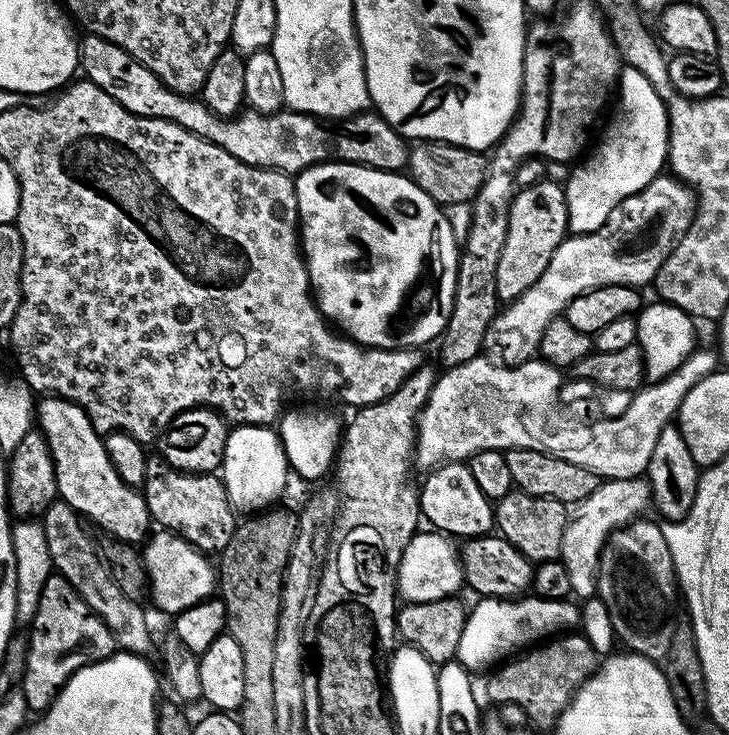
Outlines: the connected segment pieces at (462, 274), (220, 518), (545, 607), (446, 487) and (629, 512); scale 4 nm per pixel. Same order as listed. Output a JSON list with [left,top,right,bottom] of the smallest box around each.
[[438,204,508,369],[142,454,238,553],[454,594,581,674],[420,462,494,538],[560,479,652,598]]

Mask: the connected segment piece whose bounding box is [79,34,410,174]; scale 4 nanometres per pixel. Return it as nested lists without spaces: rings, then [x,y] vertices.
[[[85,35],[80,40],[79,71],[98,86],[114,102],[139,116],[169,120],[187,132],[206,138],[222,150],[234,154],[242,162],[260,168],[276,168],[280,172],[299,174],[311,164],[325,160],[345,160],[348,164],[365,164],[383,172],[407,169],[410,144],[396,129],[390,127],[379,112],[365,110],[343,118],[311,116],[305,112],[281,110],[258,112],[241,110],[231,118],[211,112],[203,99],[168,88],[142,62],[138,62],[122,46],[101,36]]]

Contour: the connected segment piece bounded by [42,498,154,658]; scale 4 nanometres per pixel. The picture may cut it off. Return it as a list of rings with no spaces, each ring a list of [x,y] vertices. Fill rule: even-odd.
[[[58,498],[42,513],[42,523],[46,530],[46,546],[50,546],[53,569],[58,574],[60,571],[61,578],[68,580],[69,586],[76,591],[75,595],[84,600],[86,606],[90,606],[90,610],[102,618],[102,622],[106,622],[114,634],[117,649],[132,652],[136,656],[151,657],[154,645],[150,630],[146,630],[145,605],[140,600],[131,600],[122,592],[97,542],[95,544],[91,534],[84,529],[86,524],[80,513],[73,510],[65,500]]]

